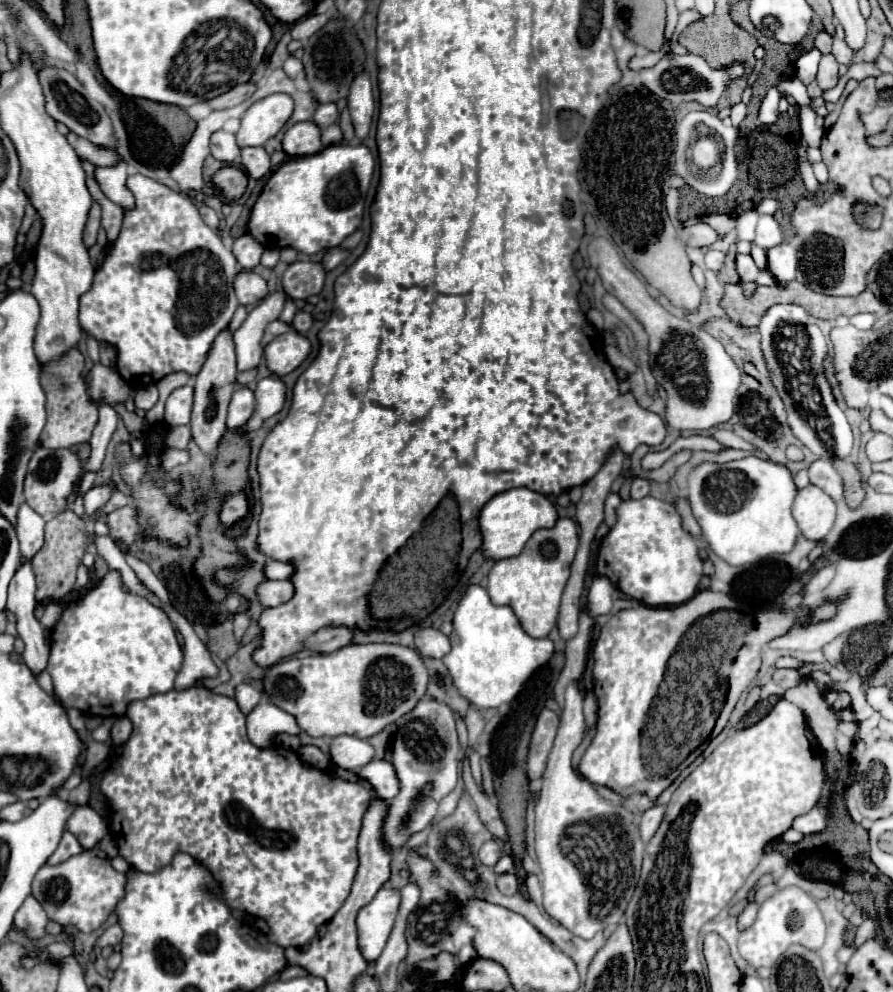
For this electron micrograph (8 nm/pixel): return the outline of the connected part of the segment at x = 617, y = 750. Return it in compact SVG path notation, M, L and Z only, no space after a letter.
M705 589L677 607L655 609L639 605L637 609L623 609L609 619L609 623L601 629L601 635L593 649L593 677L599 701L599 721L595 737L583 755L583 767L579 763L579 771L587 781L609 787L623 797L643 793L651 801L655 801L673 783L677 773L702 754L707 747L704 744L700 745L695 753L691 753L689 759L677 771L655 781L649 777L643 765L641 729L649 711L649 703L657 695L657 687L663 681L669 655L675 651L675 645L679 643L683 633L695 619L719 609L731 609L733 605L733 599L727 597L727 601L723 601L721 593Z

